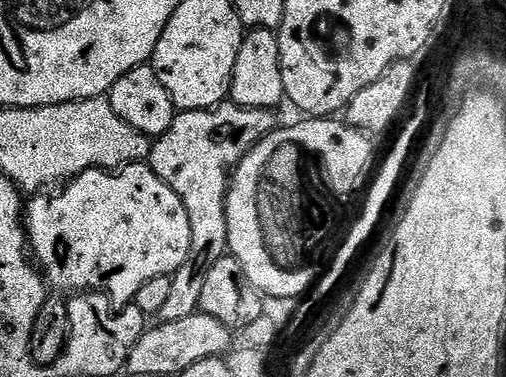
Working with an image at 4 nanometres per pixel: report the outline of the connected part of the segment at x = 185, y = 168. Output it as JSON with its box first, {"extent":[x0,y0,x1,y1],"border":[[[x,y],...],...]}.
{"extent":[149,103,275,323],"border":[[[224,103],[215,109],[189,109],[176,112],[173,127],[169,127],[165,135],[154,138],[149,164],[161,180],[177,191],[181,203],[185,203],[191,232],[189,255],[170,276],[173,287],[157,314],[160,322],[177,323],[177,319],[189,319],[189,315],[199,312],[205,278],[213,263],[228,252],[225,203],[229,171],[241,163],[243,156],[262,137],[275,130],[275,116],[269,109],[243,109],[234,103]]]}

